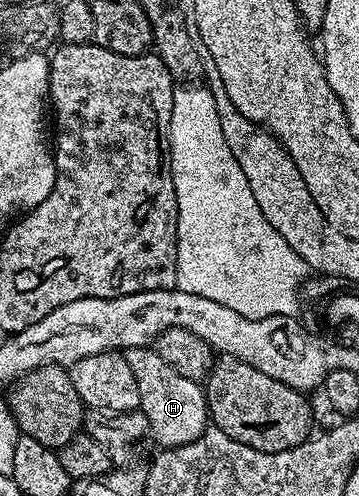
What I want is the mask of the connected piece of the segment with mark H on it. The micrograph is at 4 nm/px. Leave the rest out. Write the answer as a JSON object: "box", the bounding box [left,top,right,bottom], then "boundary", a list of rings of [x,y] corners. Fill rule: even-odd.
{"box":[124,347,208,449],"boundary":[[[153,347],[127,349],[124,353],[132,375],[136,375],[136,387],[140,387],[140,411],[148,419],[151,438],[164,449],[175,449],[184,443],[200,439],[208,427],[206,394],[203,386],[192,379],[184,379],[180,371],[172,371]]]}

